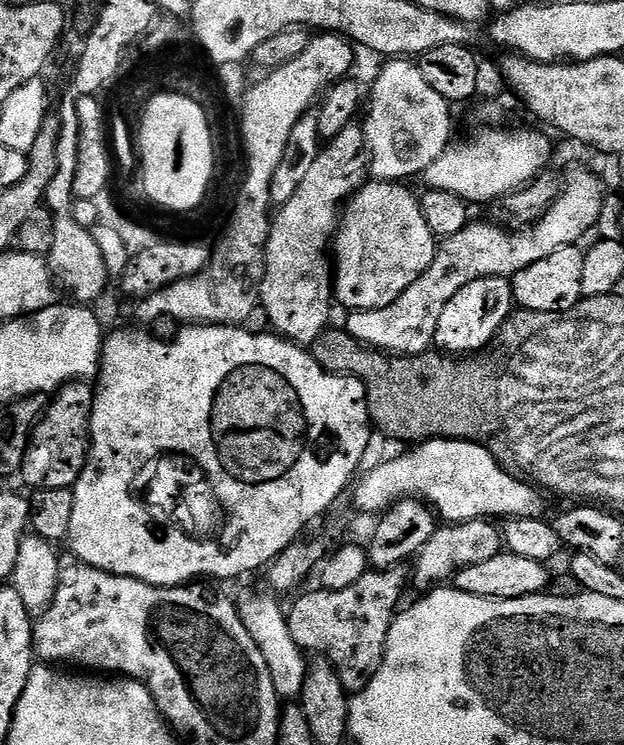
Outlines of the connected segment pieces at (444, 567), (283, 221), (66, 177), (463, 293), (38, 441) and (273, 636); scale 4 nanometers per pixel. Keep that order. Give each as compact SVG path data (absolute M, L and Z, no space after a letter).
M481 518L437 527L436 533L419 550L415 557L416 573L413 571L410 576L411 583L417 584L423 590L432 590L445 582L451 581L456 573L470 566L478 566L478 562L490 562L502 551L502 532L496 528L491 519Z
M354 122L338 134L338 138L325 143L318 154L318 162L314 162L298 186L298 194L290 198L290 202L279 205L278 211L272 216L272 229L268 235L266 262L264 263L264 281L260 287L260 303L262 312L268 315L272 323L271 331L279 334L293 344L311 346L316 339L329 327L328 315L334 305L334 260L330 255L340 229L342 209L352 199L355 192L363 188L370 180L370 157L368 140L364 137L363 127Z
M64 100L60 104L58 113L60 129L58 130L58 170L54 170L54 179L44 195L44 204L52 212L54 220L54 246L51 247L46 259L52 279L62 289L69 292L73 301L81 305L91 305L109 287L106 262L103 261L102 250L98 242L92 237L91 231L78 226L74 220L72 208L76 202L74 195L74 178L78 174L78 142L80 131L78 130L78 106L76 100Z
M491 276L470 282L470 286L462 286L462 290L446 302L442 318L438 318L435 347L448 354L482 352L491 345L492 339L513 311L512 285L505 277Z
M88 382L68 383L51 397L40 423L32 430L32 441L28 444L28 453L24 459L22 477L29 484L29 489L58 490L76 485L85 464L90 460L95 397L93 385Z
M248 596L244 601L239 601L238 607L250 638L254 638L254 646L262 650L262 658L266 658L266 666L270 666L270 678L274 678L276 695L281 701L292 702L302 694L302 686L308 677L310 660L304 649L298 646L298 642L294 642L294 638L290 635L285 609L283 607L280 609L279 602L275 600L277 597L272 596Z

